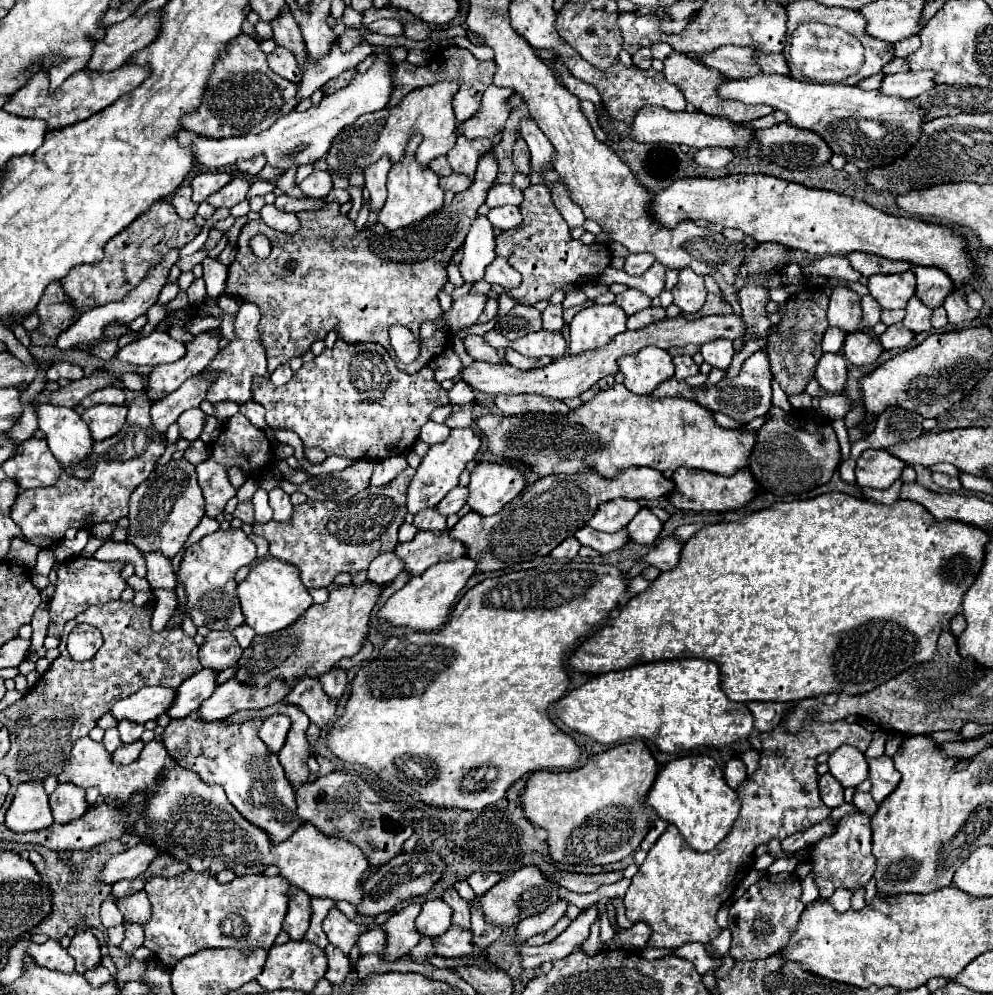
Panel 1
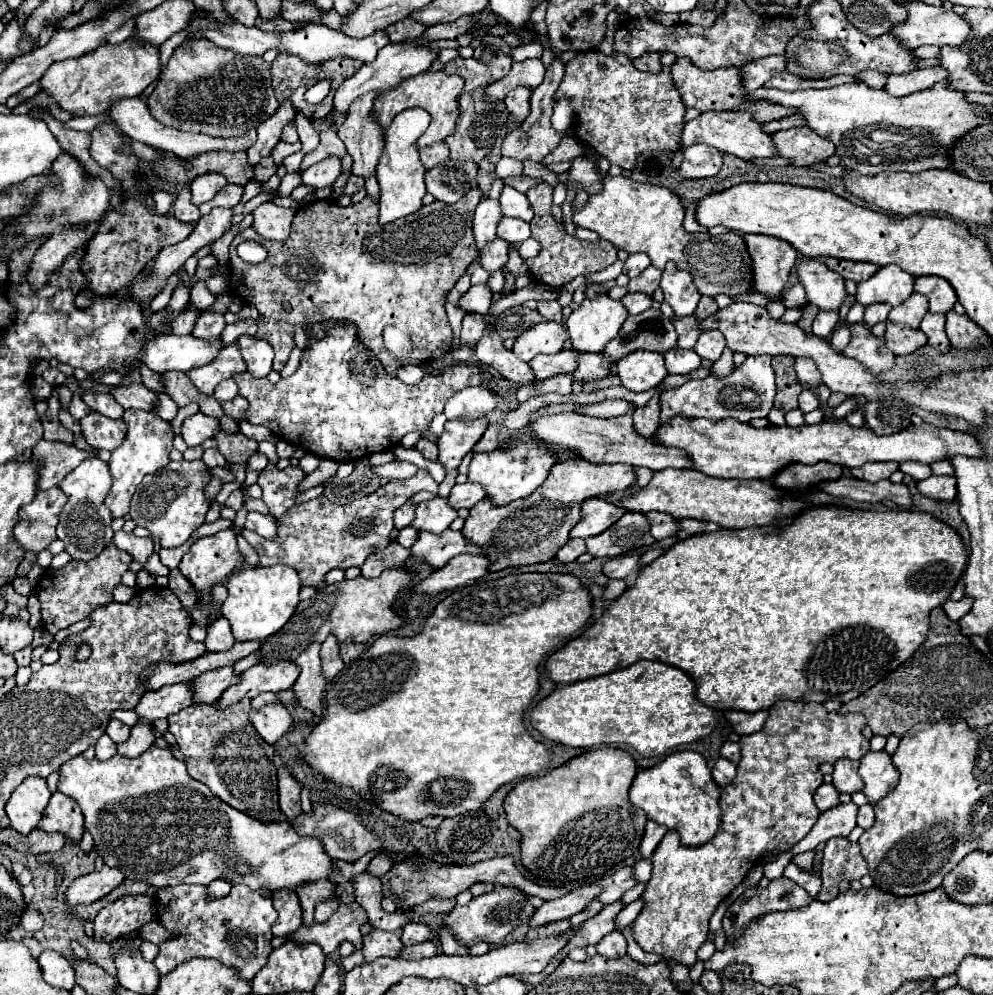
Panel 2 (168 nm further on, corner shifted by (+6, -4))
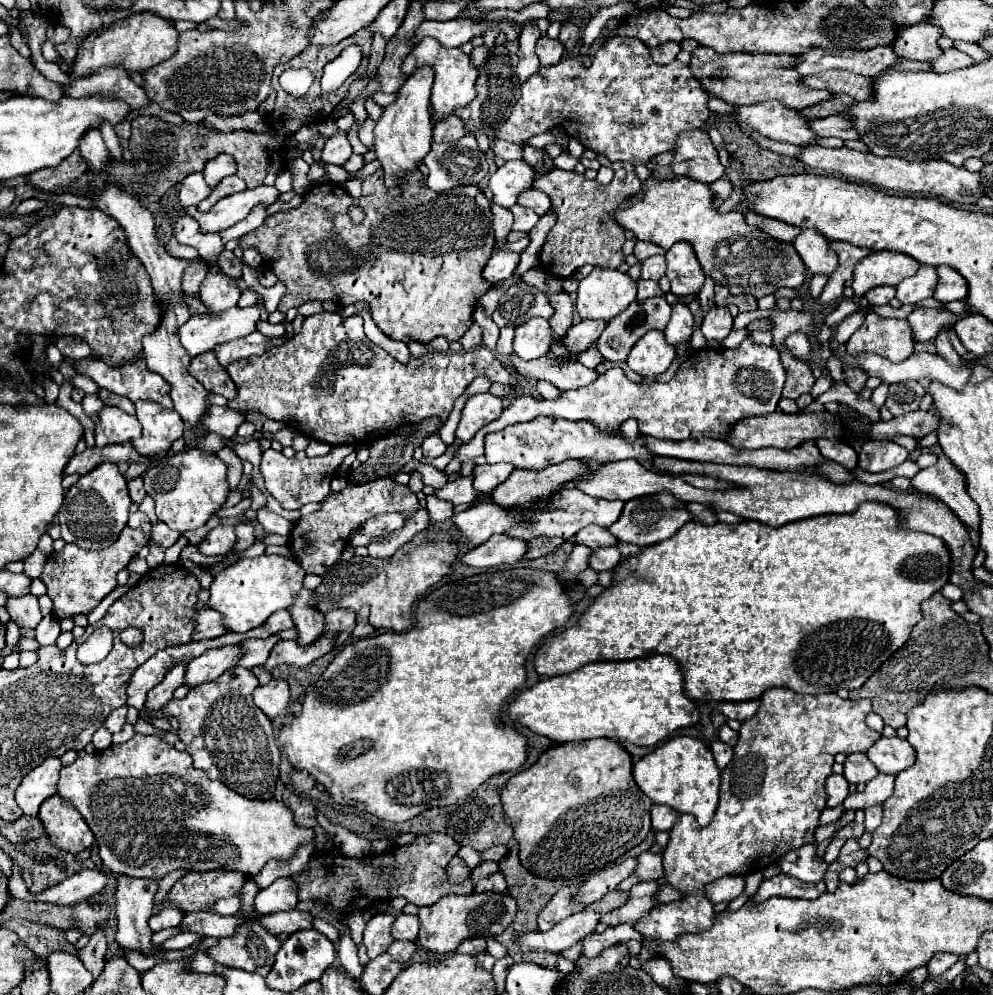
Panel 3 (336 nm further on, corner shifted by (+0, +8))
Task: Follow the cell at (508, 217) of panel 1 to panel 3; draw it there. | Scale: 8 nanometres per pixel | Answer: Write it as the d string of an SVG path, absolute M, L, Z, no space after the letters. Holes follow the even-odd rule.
M514 204L512 208L512 214L514 214L514 224L512 224L512 230L518 230L518 232L530 232L536 222L538 222L538 216L530 210L530 208L524 208L520 204Z

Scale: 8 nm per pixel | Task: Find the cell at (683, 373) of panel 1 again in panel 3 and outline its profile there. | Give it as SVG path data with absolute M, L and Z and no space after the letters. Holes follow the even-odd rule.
M678 300L672 304L672 318L670 322L666 324L666 330L664 330L664 336L666 336L666 342L670 344L680 344L680 342L686 342L690 340L690 334L692 334L692 312L688 308L686 302Z

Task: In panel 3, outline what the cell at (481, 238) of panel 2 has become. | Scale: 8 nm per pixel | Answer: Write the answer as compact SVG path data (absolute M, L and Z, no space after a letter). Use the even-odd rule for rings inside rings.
M508 160L490 176L490 190L494 192L494 202L500 206L514 206L518 196L534 188L536 170L526 160Z

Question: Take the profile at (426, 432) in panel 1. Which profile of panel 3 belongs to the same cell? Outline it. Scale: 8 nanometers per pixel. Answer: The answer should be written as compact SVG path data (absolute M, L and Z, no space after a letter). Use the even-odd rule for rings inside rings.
M432 434L432 436L428 436L424 440L422 452L424 452L426 458L438 458L438 456L442 456L446 452L446 444L440 440L438 434Z

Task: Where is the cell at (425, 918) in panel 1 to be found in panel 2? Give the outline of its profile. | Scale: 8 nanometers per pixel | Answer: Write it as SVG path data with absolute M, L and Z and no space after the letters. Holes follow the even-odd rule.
M408 922L404 926L404 932L402 932L402 942L406 946L412 946L412 944L420 944L420 942L426 942L434 936L430 924L424 924L424 922Z

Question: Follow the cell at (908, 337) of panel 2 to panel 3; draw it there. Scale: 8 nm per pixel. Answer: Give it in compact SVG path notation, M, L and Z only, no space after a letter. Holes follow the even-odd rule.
M964 304L962 314L952 314L946 308L914 308L912 314L908 316L908 322L912 328L914 340L928 342L928 340L934 340L940 330L944 330L946 326L952 328L958 320L962 320L968 314L970 314L968 304Z

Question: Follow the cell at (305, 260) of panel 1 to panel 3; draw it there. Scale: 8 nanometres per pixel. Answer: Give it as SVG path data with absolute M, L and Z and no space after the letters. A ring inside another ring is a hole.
M382 170L364 178L360 198L350 198L346 190L334 182L324 182L310 188L302 204L292 210L276 212L266 218L264 226L248 232L240 240L240 248L254 246L264 256L268 268L286 284L288 292L282 296L278 310L300 306L308 300L334 300L340 306L370 302L374 324L394 340L430 342L444 336L446 340L460 340L474 322L474 306L482 294L490 290L490 282L482 278L482 270L494 252L496 238L492 230L490 200L478 186L460 186L448 192L434 192L424 186L422 174L412 170L408 178L394 188L386 188ZM350 206L362 206L366 218L356 224L348 216Z

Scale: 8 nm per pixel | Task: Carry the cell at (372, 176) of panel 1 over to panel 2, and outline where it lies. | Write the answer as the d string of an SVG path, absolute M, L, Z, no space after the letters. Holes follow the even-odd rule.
M366 94L364 98L360 98L360 102L354 102L352 114L348 114L344 124L338 128L338 136L346 144L346 150L354 160L352 174L364 180L376 174L376 166L384 150L380 130L376 130L376 126L372 126L372 120L368 118L374 98L376 94Z

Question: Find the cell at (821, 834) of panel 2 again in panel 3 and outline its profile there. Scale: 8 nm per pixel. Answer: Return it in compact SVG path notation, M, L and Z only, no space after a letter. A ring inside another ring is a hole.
M878 774L874 780L870 780L866 784L864 792L854 792L844 800L846 810L850 810L850 808L854 808L854 810L870 808L870 806L876 806L876 804L882 806L884 800L892 796L894 778L896 776L890 776L890 774Z

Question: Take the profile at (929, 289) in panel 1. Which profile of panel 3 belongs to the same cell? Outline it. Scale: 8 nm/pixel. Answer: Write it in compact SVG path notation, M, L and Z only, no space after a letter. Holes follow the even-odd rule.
M938 266L938 286L936 286L936 292L934 292L934 298L942 304L946 302L952 302L952 300L966 300L968 296L968 284L966 280L950 270L948 266Z

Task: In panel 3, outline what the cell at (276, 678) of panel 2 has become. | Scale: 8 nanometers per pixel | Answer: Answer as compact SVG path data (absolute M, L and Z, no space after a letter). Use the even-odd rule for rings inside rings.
M324 634L322 638L318 638L314 644L308 644L308 646L298 644L298 640L280 640L280 642L272 648L270 658L268 658L268 662L264 664L264 668L266 668L266 670L272 670L272 668L280 666L282 662L288 664L288 666L298 666L298 668L302 668L302 666L314 662L316 658L328 654L332 648L334 648L334 638L330 638L330 636L326 636L326 634Z

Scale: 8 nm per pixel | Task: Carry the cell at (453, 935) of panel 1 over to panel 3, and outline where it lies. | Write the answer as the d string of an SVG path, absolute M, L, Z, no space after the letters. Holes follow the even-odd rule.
M392 942L390 948L388 948L388 954L392 956L392 960L400 962L400 964L408 964L410 962L410 956L416 954L416 946L414 942Z

